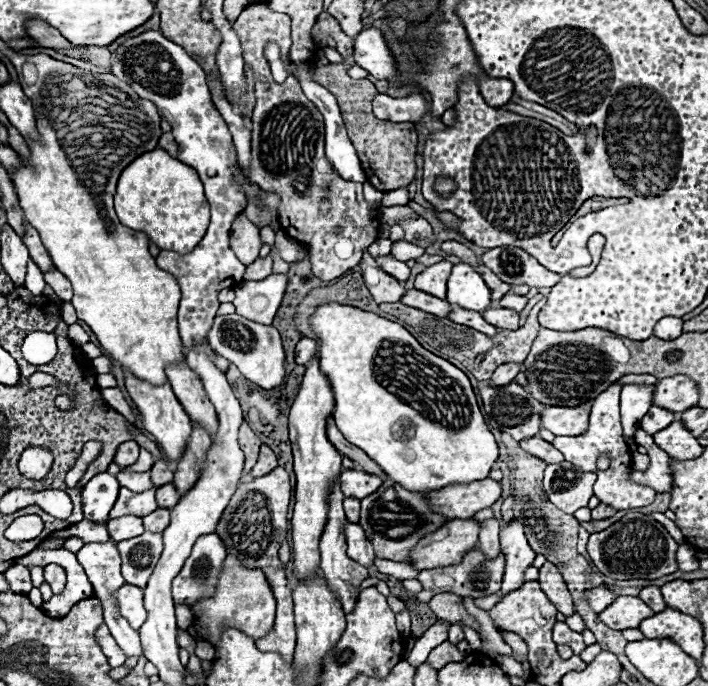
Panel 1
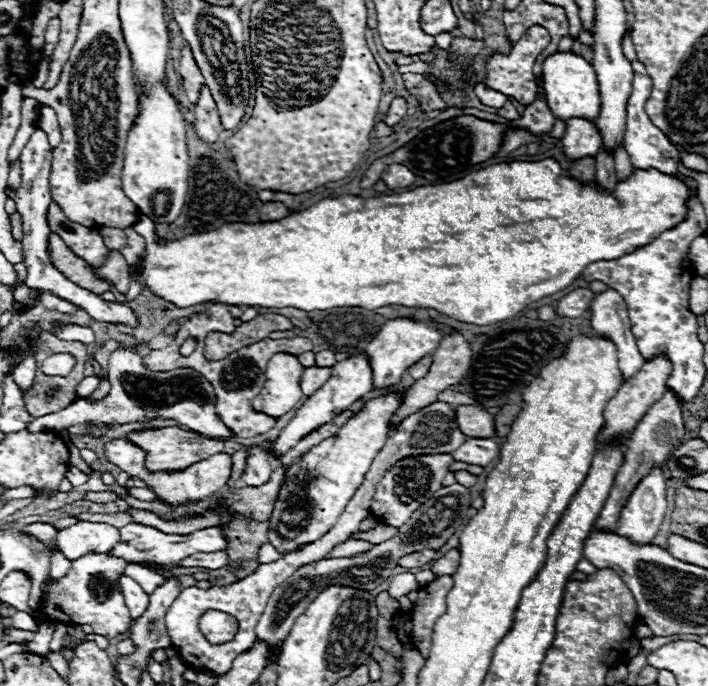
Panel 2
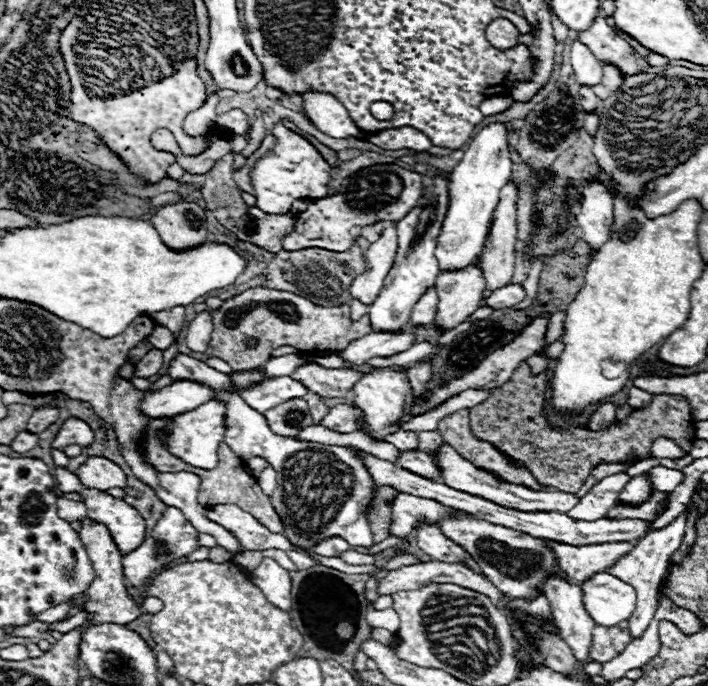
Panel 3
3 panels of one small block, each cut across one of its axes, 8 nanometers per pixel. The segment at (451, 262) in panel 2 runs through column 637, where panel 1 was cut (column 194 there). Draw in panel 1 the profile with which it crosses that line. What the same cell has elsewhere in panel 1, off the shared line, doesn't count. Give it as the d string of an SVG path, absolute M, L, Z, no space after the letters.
M164 150L146 152L124 168L118 180L114 208L124 226L144 232L160 250L178 254L190 254L204 238L210 222L210 206L196 170L168 156Z

